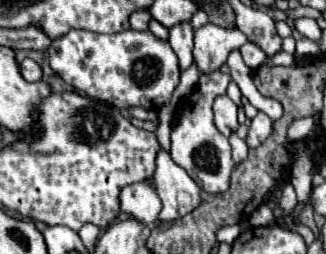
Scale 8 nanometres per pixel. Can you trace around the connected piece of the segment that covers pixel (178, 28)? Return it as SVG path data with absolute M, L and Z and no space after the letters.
M185 21L181 25L173 25L169 29L169 43L179 57L181 71L185 71L193 61L193 55L191 55L191 51L193 51L193 27L191 27L191 23Z

